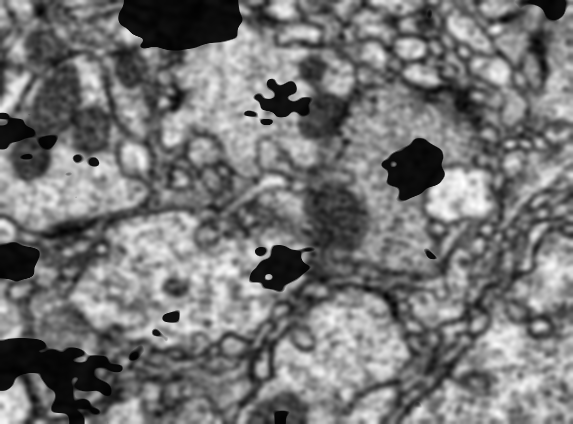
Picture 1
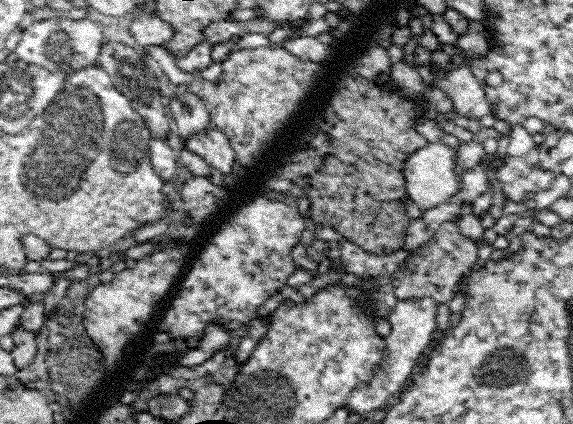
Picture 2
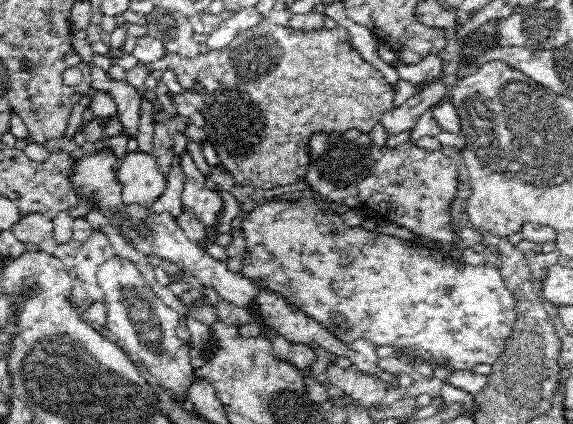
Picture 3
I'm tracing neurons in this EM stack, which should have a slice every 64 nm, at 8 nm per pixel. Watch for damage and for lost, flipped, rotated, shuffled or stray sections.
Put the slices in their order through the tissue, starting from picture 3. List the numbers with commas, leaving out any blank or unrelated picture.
3, 2, 1

